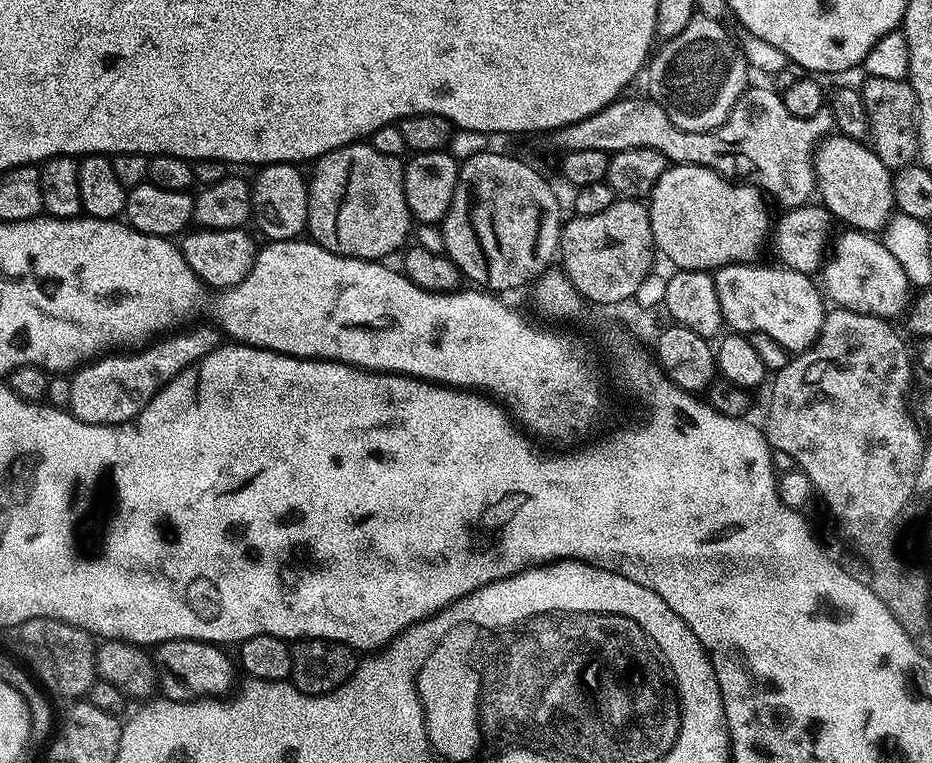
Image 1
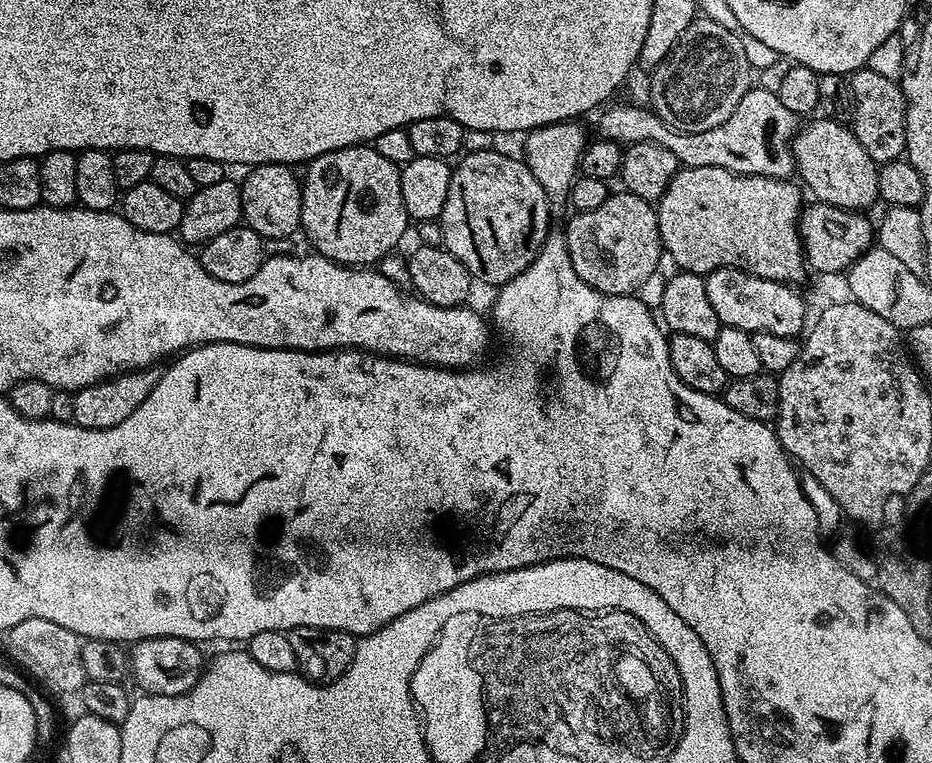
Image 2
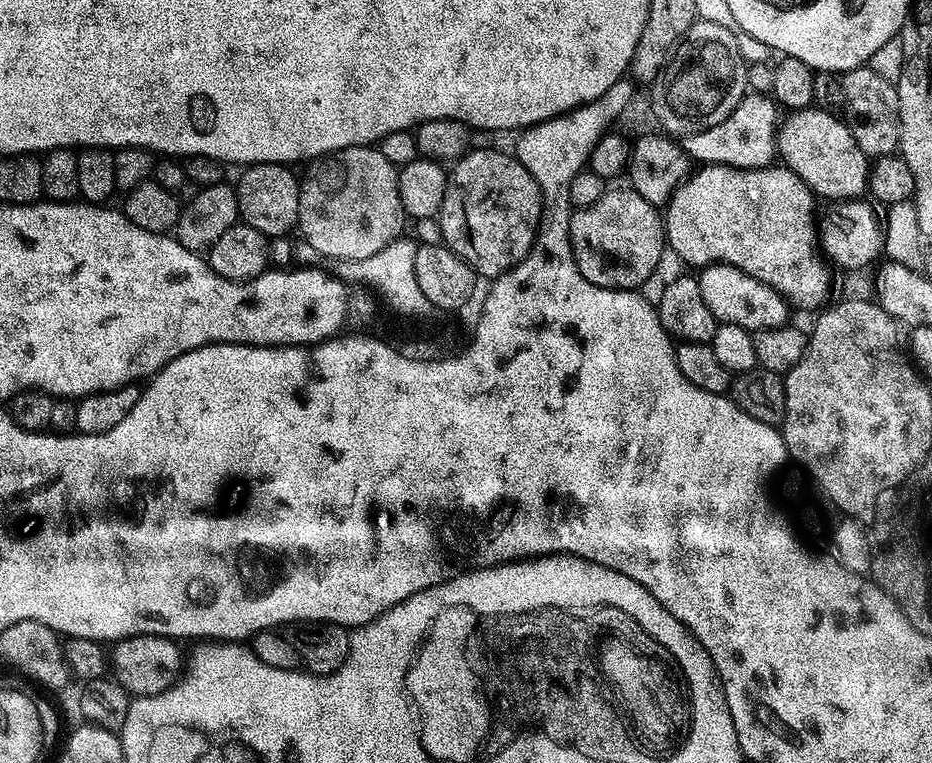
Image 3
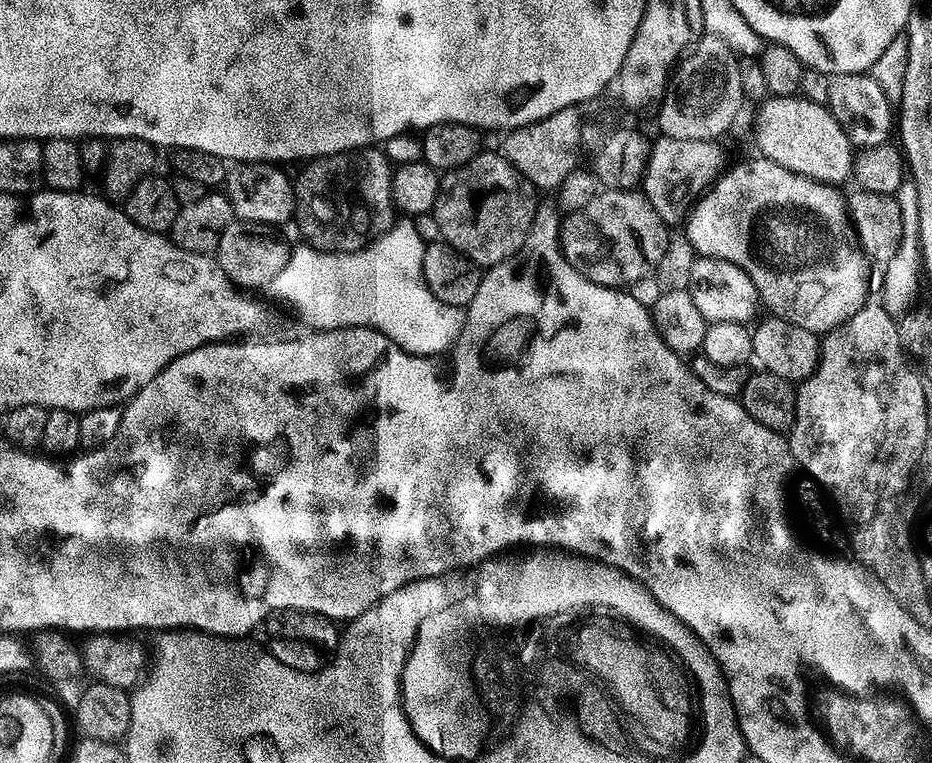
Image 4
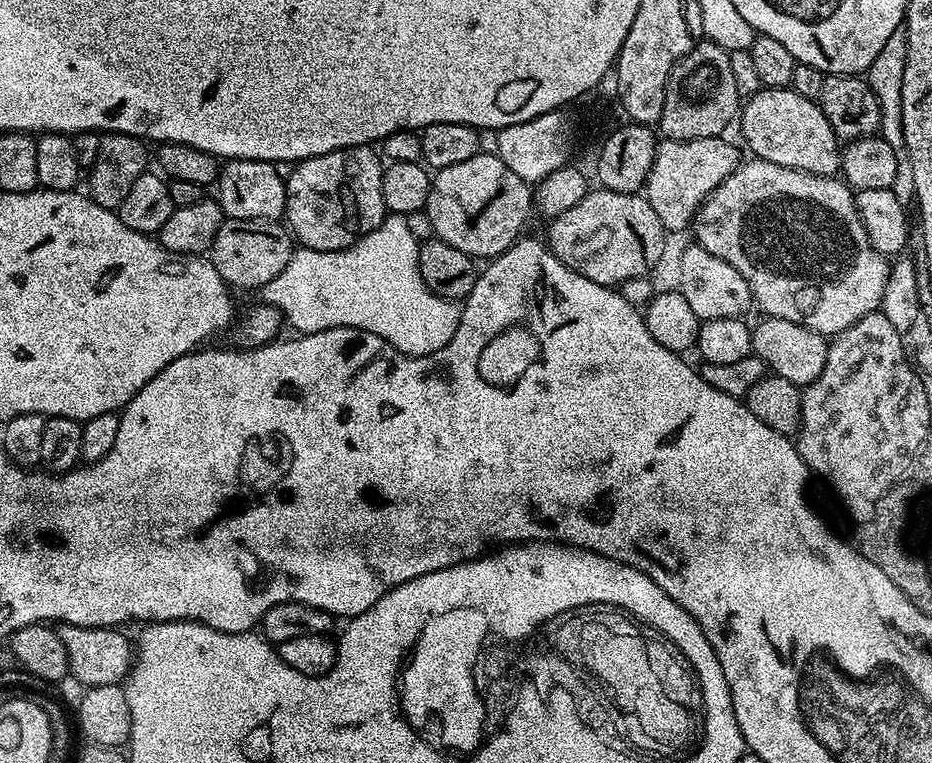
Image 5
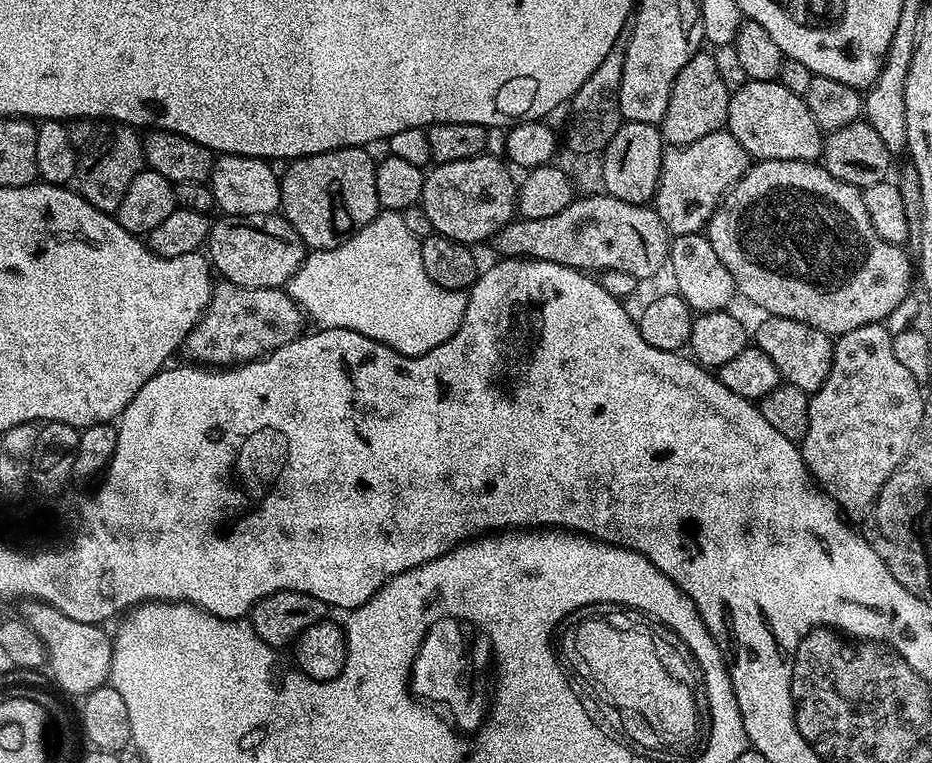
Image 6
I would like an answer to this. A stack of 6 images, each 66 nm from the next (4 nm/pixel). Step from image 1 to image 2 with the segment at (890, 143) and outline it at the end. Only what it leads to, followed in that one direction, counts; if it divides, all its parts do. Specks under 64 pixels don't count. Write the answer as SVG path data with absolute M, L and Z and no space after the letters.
M867 66L851 73L850 87L852 89L852 114L850 127L852 132L862 142L862 150L870 154L877 166L889 164L901 159L906 152L906 110L908 103L904 90L897 81L874 74Z

